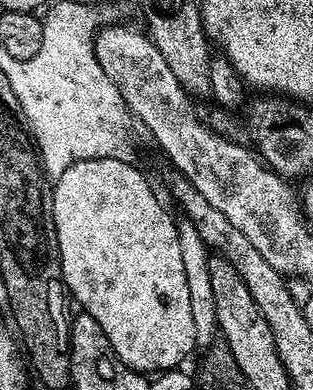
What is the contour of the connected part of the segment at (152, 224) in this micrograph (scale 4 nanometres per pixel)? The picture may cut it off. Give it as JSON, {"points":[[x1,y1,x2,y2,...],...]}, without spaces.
{"points":[[99,158,98,160,84,160,75,162,63,170,61,176,56,177,52,185,53,190,53,221,57,231,57,245,61,255,61,278,70,297,73,296,81,303,80,307,99,326,103,326,103,334,107,334,107,342,115,350,115,354,129,368,142,374,160,374,167,372,171,368,184,365,184,360,188,358,197,348,195,338,195,325,191,319,191,301,187,295,187,274,183,274,183,257,179,250,179,234,177,233,177,220,169,217,167,209,161,205,159,197,153,193,153,188,149,185,149,180,137,168,132,168,129,160,116,160,115,158]]}

